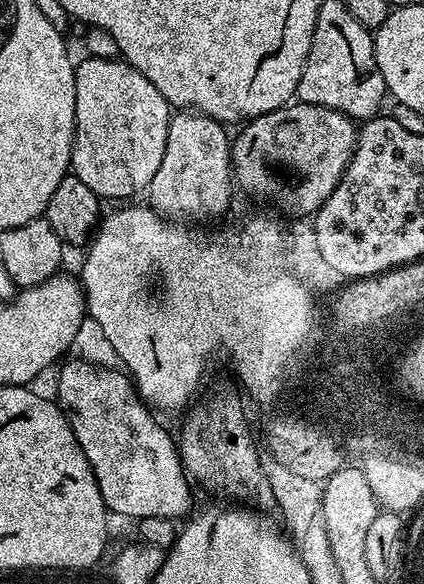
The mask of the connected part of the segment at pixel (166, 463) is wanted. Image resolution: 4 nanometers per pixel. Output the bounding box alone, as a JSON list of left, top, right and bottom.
[56,359,190,521]

